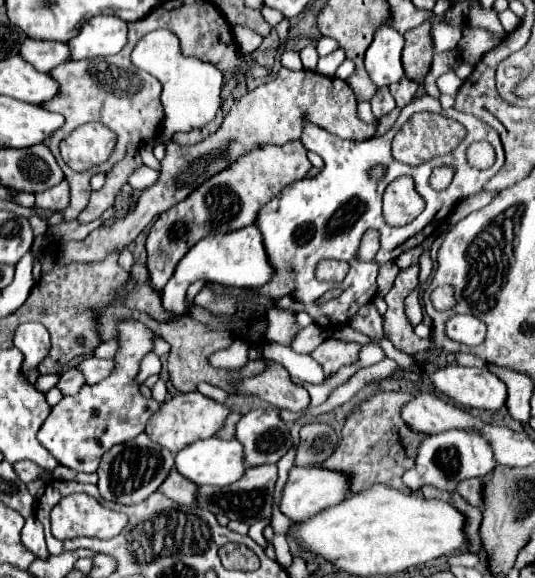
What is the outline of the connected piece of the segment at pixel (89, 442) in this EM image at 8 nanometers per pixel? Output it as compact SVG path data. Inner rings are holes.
M123 318L117 320L117 354L115 366L107 378L97 384L85 384L79 394L63 398L51 408L51 414L39 428L39 442L67 468L75 472L95 472L101 456L119 442L129 442L137 438L147 420L161 408L157 400L145 398L135 380L139 366L147 354L153 352L155 334L139 320Z

